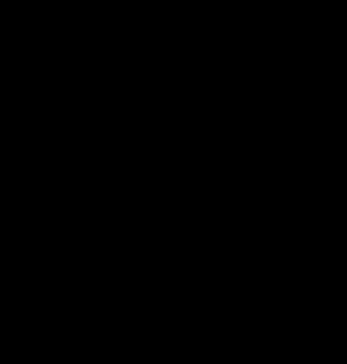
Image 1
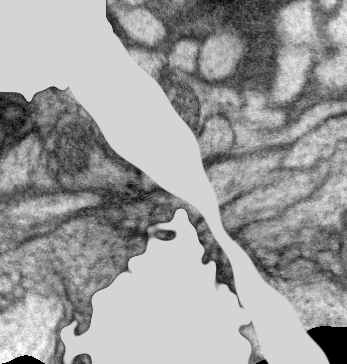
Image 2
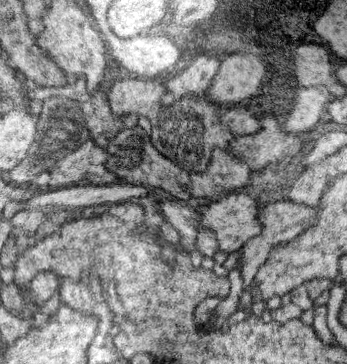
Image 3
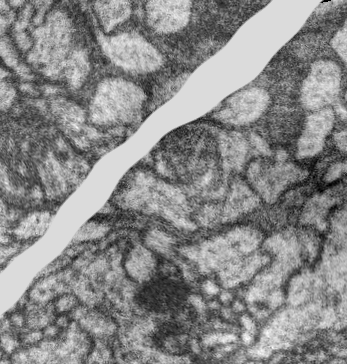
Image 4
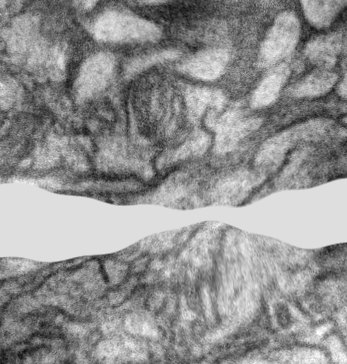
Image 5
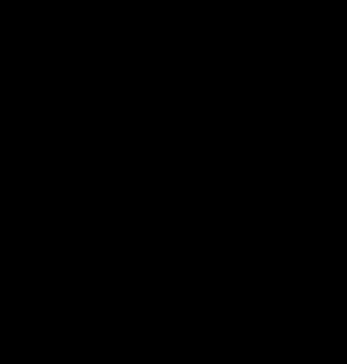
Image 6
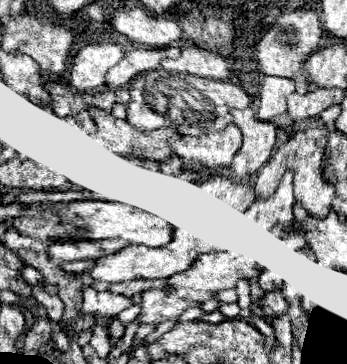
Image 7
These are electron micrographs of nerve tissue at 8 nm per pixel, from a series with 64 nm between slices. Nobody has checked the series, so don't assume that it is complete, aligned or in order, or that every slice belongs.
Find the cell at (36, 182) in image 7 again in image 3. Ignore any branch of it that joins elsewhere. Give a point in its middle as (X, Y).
(84, 167)

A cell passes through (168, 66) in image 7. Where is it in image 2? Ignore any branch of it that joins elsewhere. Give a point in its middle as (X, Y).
(218, 56)

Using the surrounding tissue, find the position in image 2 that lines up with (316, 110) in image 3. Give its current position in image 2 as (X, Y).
(296, 82)

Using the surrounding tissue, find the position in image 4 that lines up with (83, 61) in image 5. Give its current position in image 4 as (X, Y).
(100, 84)

